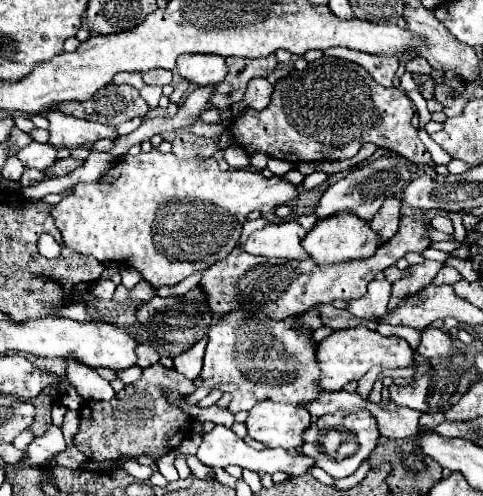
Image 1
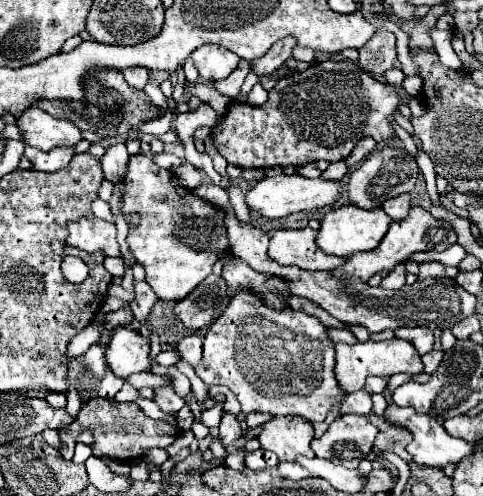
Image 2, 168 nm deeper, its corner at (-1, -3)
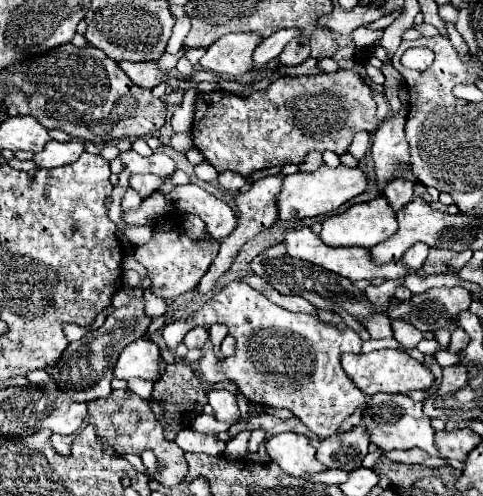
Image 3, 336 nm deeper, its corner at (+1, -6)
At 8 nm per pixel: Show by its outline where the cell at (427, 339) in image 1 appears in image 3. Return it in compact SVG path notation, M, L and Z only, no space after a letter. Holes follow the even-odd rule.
M394 320L394 322L392 322L392 332L394 332L394 338L396 338L404 348L414 348L414 346L422 340L422 332L420 332L418 328L414 328L410 322Z

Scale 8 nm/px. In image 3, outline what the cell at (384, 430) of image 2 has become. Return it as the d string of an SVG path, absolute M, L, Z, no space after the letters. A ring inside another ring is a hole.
M390 450L390 452L384 452L384 456L394 460L394 462L420 464L420 466L424 464L424 466L430 466L430 468L440 468L440 466L446 464L440 458L430 458L430 454L426 454L424 450Z

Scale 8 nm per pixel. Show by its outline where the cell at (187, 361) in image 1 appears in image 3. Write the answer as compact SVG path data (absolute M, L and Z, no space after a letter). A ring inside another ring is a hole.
M198 326L198 328L192 328L186 336L184 336L184 344L192 350L192 348L202 348L206 342L208 342L208 330Z

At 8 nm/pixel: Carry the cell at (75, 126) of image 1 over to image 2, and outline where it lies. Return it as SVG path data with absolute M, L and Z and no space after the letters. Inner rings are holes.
M30 107L18 117L16 125L24 131L24 143L50 151L52 147L74 147L82 141L82 131L66 119L56 119L40 107Z

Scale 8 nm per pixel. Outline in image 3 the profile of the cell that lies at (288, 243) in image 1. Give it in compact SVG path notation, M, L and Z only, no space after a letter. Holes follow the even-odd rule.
M302 226L298 230L290 230L286 234L286 248L288 248L288 254L292 258L300 258L300 260L306 260L306 262L312 262L316 266L322 266L330 272L336 272L344 278L350 278L352 282L356 280L372 280L372 278L384 278L384 280L392 280L392 278L404 278L406 274L416 274L416 276L434 276L434 274L450 274L450 272L456 272L454 268L448 268L446 264L424 264L422 268L418 270L410 270L402 258L398 262L386 262L382 266L378 266L372 258L370 258L370 250L362 250L360 246L338 246L338 248L330 248L326 246L320 236L316 236L308 226Z

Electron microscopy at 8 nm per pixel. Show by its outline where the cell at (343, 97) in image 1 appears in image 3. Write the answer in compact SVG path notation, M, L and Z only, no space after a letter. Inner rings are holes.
M338 70L332 74L318 76L300 76L290 78L282 76L274 80L266 90L258 90L252 96L236 96L224 90L200 92L194 106L194 124L192 138L194 146L204 154L204 158L218 170L232 170L248 178L256 170L282 166L282 164L300 164L310 150L332 150L344 154L352 142L352 136L360 130L374 132L378 128L376 102L372 98L370 86L354 70Z

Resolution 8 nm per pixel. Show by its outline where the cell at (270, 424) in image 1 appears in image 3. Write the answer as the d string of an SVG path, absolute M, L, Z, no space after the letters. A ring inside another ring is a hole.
M276 434L266 442L266 450L272 462L294 478L304 478L306 474L326 470L326 466L316 460L316 448L304 434Z

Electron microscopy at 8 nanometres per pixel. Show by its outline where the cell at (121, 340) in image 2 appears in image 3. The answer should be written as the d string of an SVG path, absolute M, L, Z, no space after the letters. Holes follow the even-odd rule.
M140 338L122 350L118 364L114 368L114 376L124 380L136 376L136 378L158 382L160 378L158 362L160 362L158 346L148 338Z

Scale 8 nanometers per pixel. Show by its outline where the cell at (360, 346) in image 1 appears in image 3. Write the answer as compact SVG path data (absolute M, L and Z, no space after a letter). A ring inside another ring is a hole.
M376 350L376 352L368 352L368 354L344 354L342 368L354 380L354 384L368 396L378 394L378 392L408 394L412 390L428 390L434 384L434 374L402 350Z

